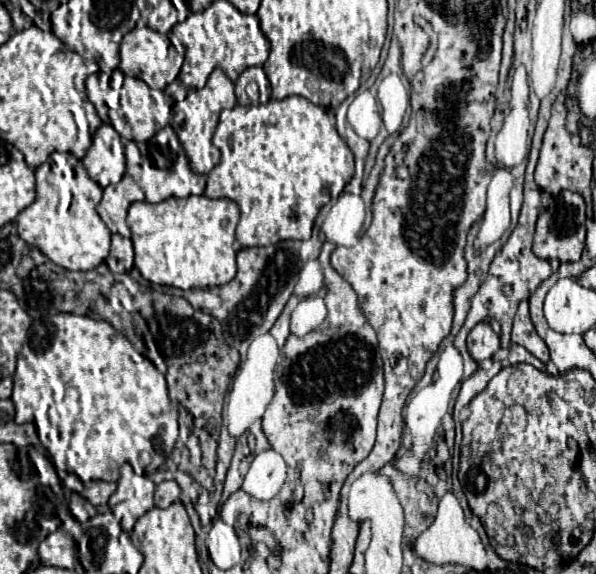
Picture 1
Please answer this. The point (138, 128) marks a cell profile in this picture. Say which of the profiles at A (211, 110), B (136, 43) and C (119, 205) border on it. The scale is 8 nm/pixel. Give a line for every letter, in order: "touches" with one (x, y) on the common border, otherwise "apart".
A: touches (170, 112)
B: touches (146, 83)
C: apart

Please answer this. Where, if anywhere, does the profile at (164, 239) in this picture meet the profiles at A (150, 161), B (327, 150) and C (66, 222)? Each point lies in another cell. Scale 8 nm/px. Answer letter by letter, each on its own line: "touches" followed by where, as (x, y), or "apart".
A: touches (167, 198)
B: touches (238, 208)
C: apart

